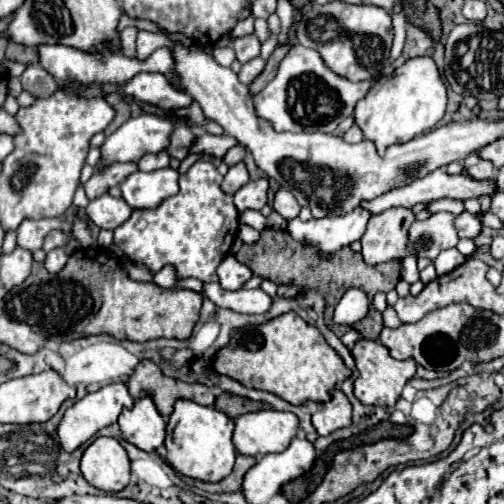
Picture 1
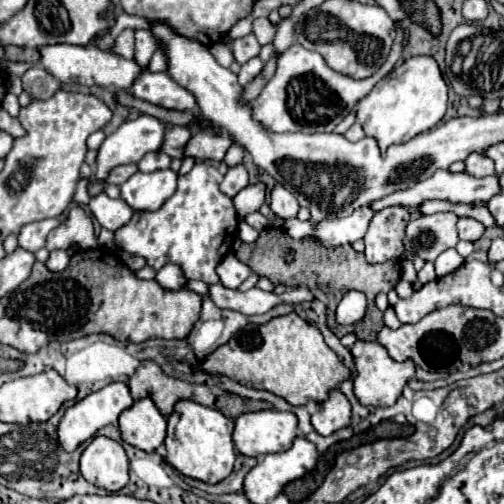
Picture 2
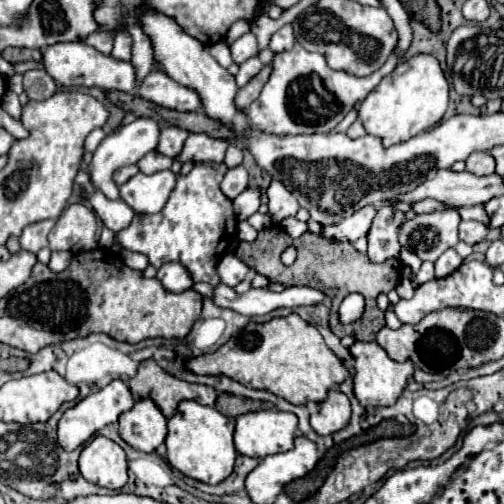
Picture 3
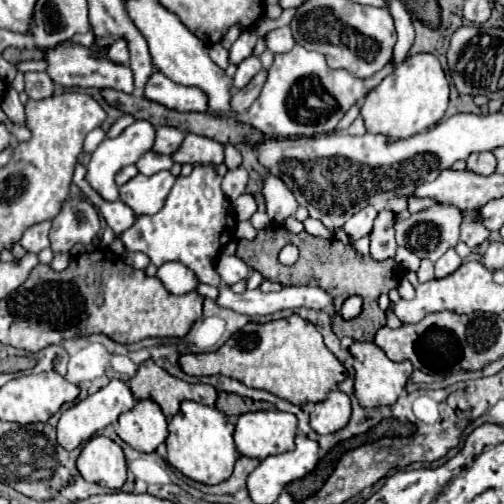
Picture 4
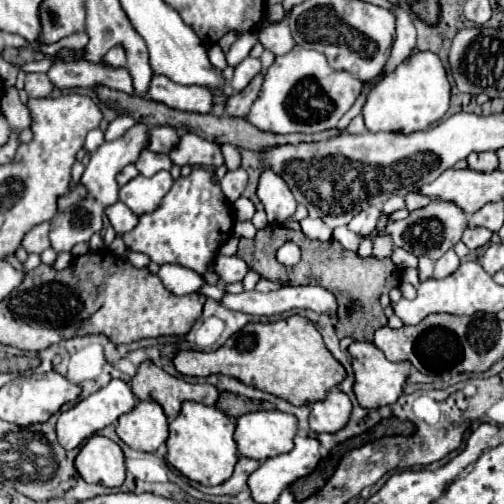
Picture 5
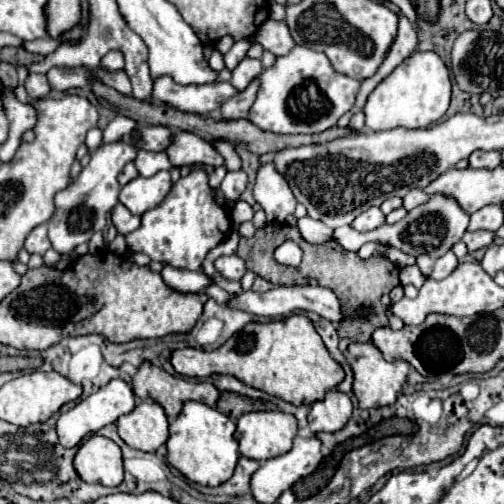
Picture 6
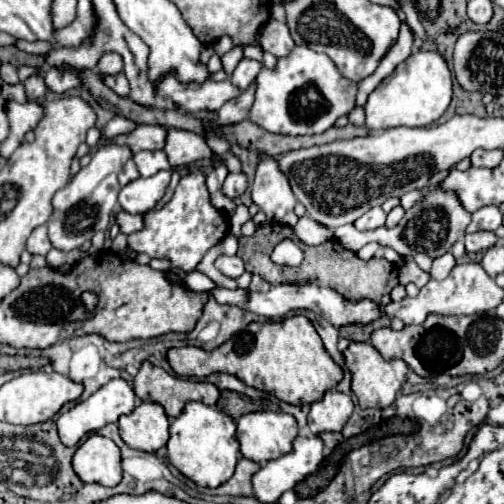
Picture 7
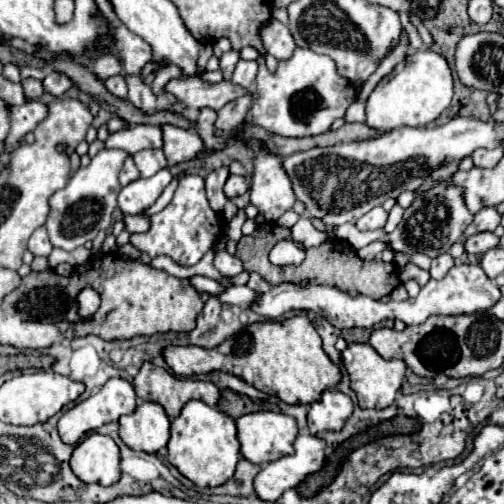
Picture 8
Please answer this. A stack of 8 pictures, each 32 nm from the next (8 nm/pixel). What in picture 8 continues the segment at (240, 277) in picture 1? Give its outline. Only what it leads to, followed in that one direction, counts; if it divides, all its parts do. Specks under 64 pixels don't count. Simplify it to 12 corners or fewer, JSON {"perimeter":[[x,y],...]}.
{"perimeter":[[224,242],[214,244],[214,266],[224,276],[242,272],[236,256]]}

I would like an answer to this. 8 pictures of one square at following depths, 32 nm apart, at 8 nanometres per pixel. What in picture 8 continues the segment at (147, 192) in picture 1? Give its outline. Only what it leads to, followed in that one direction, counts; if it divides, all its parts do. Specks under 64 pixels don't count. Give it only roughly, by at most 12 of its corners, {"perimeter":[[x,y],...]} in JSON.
{"perimeter":[[162,168],[130,182],[118,194],[124,214],[140,214],[172,180]]}

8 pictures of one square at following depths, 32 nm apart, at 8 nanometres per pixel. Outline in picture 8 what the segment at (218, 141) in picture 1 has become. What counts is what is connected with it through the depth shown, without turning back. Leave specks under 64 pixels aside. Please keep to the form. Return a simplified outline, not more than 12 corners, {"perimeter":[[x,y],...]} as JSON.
{"perimeter":[[172,124],[162,126],[170,166],[192,160],[204,142]]}

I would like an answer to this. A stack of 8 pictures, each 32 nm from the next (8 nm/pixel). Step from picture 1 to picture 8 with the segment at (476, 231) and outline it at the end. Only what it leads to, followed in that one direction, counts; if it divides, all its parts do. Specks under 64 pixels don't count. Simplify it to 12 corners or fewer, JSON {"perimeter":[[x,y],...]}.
{"perimeter":[[480,232],[466,240],[468,254],[484,254],[496,248],[492,232]]}

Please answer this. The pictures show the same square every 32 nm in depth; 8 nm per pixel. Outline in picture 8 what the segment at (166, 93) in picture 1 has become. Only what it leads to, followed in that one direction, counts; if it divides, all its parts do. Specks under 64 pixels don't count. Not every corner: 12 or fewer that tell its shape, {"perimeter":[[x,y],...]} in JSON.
{"perimeter":[[200,76],[170,80],[164,90],[190,110],[220,110],[248,94],[246,88]]}

